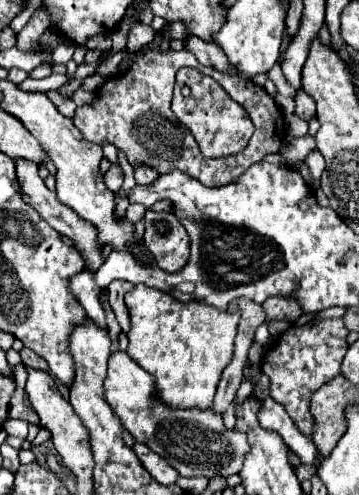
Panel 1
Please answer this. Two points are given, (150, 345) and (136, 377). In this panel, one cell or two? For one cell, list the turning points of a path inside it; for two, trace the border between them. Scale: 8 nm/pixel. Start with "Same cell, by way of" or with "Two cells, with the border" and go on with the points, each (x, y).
Two cells, with the border (127, 352), (138, 366), (141, 366), (155, 378), (157, 398)

